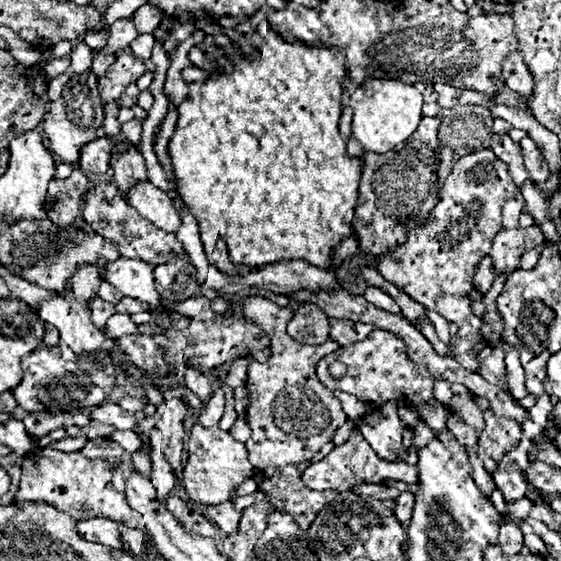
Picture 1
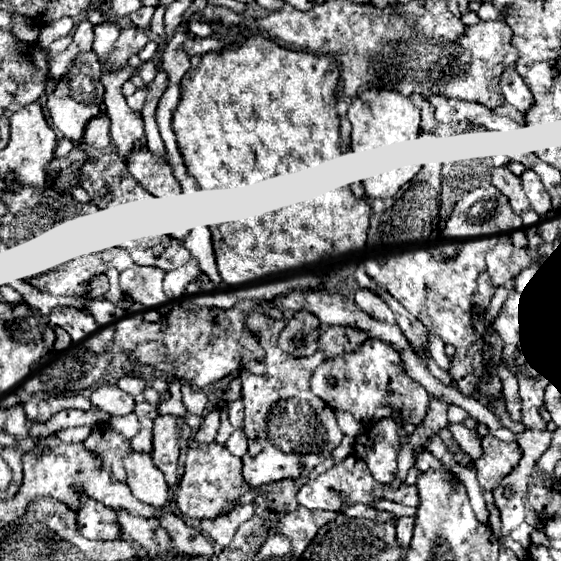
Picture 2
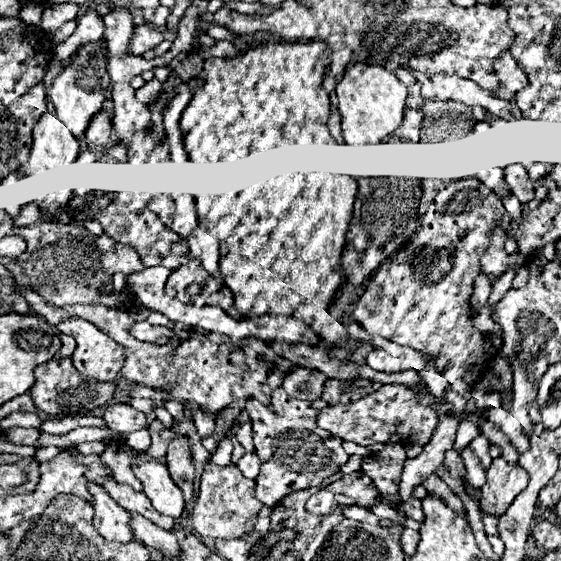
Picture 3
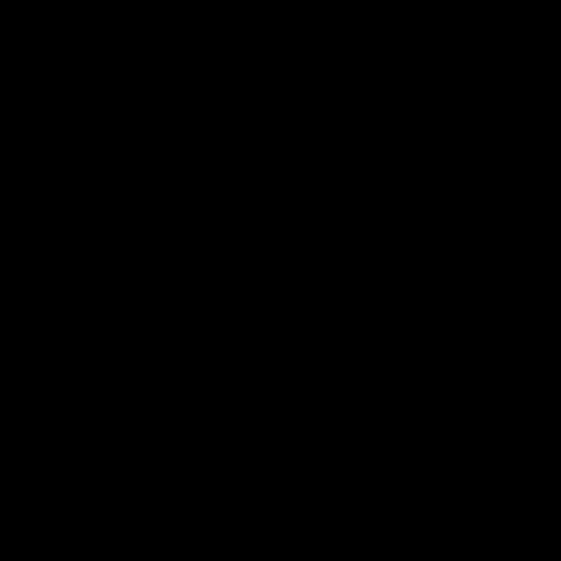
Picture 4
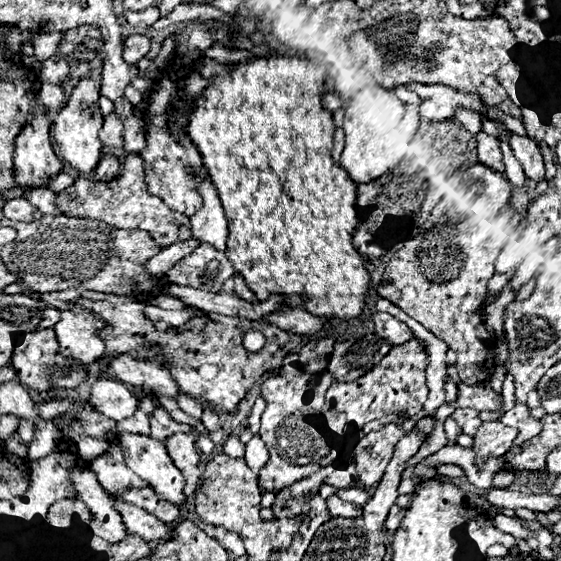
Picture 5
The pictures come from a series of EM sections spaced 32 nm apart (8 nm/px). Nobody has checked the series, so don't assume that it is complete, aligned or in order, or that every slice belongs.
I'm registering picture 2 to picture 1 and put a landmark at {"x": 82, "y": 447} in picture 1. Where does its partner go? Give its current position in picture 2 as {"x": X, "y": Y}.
{"x": 84, "y": 436}

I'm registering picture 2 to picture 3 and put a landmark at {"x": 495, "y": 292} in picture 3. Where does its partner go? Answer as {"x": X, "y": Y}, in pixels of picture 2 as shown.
{"x": 499, "y": 295}

